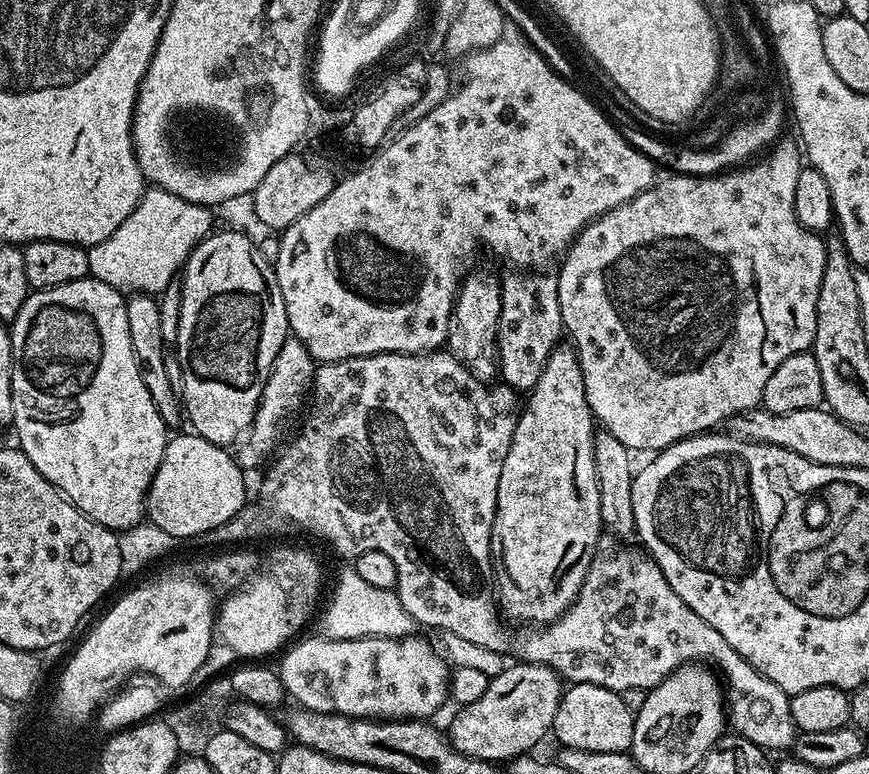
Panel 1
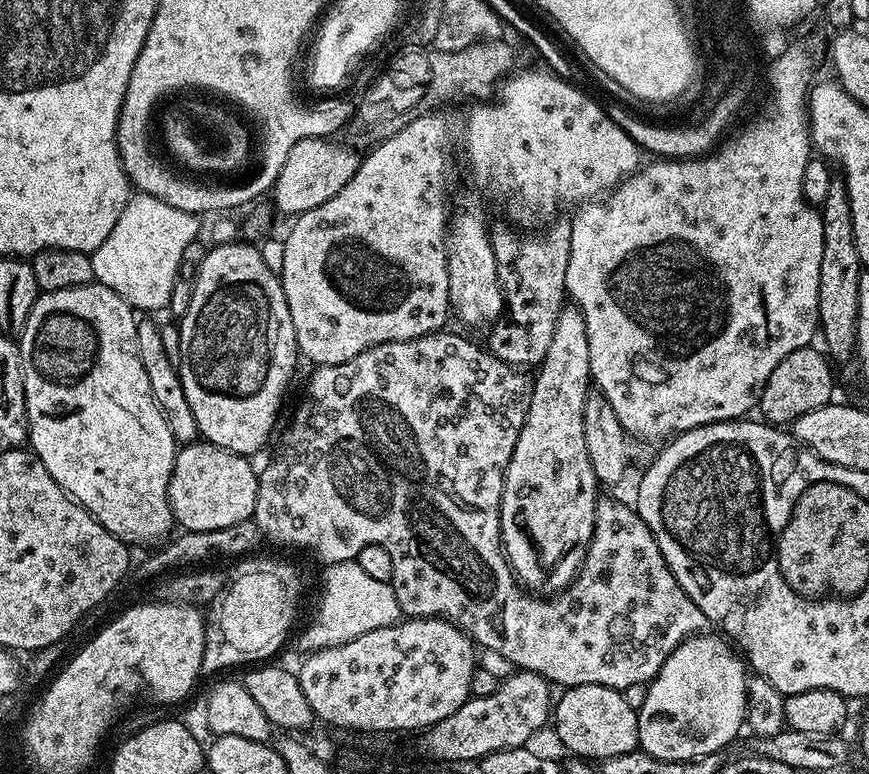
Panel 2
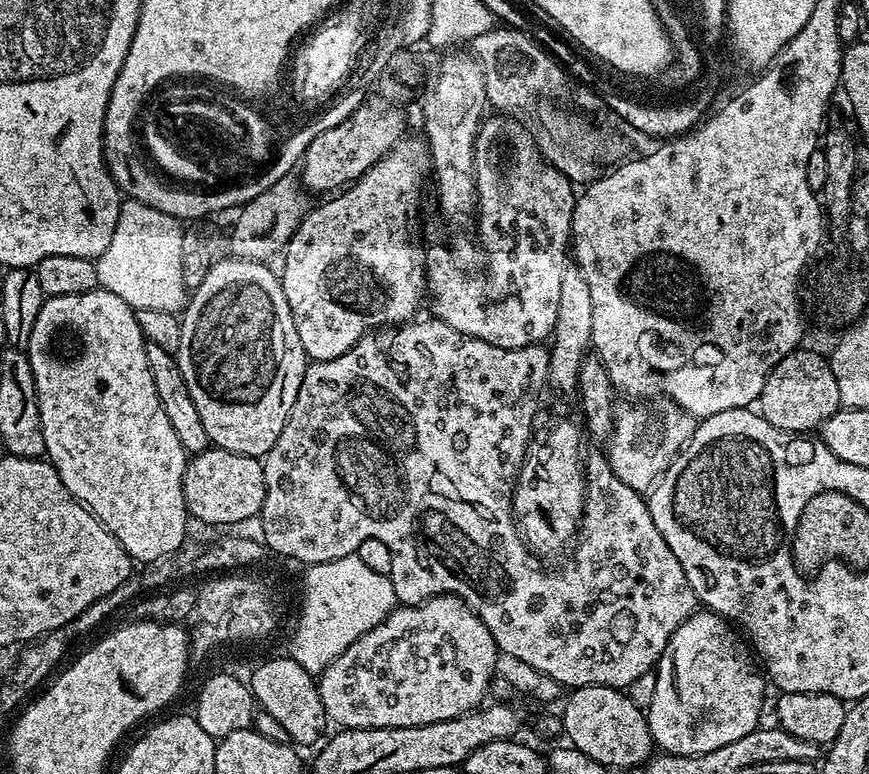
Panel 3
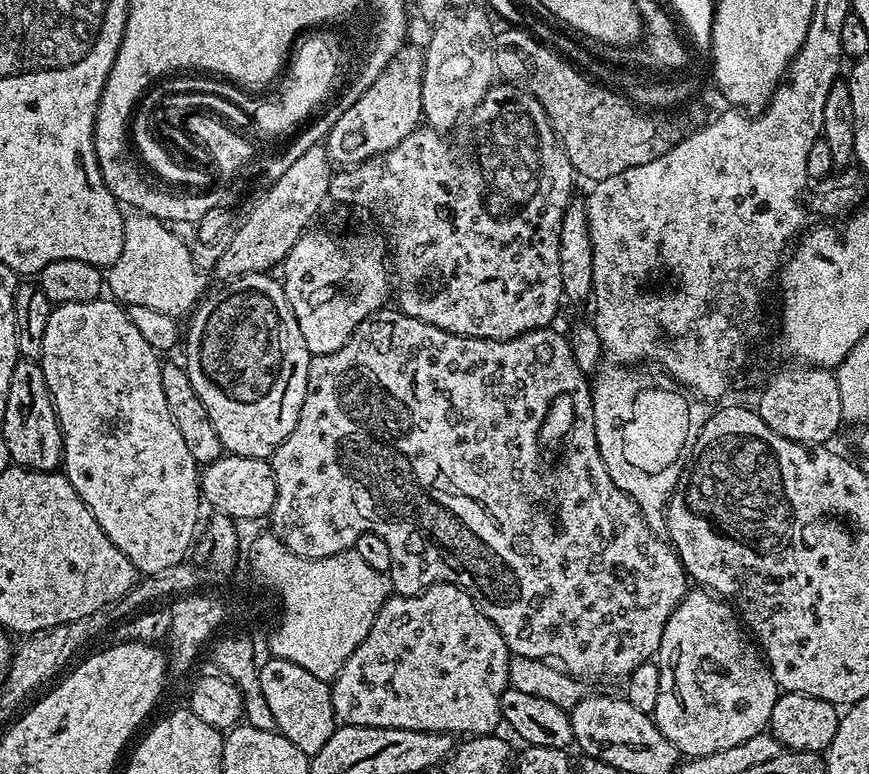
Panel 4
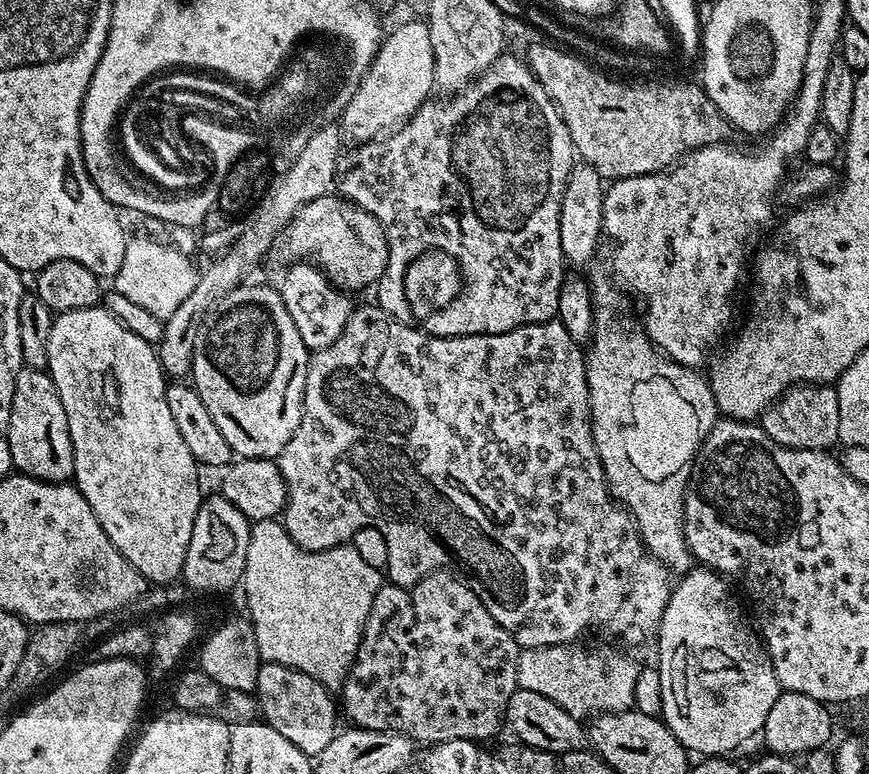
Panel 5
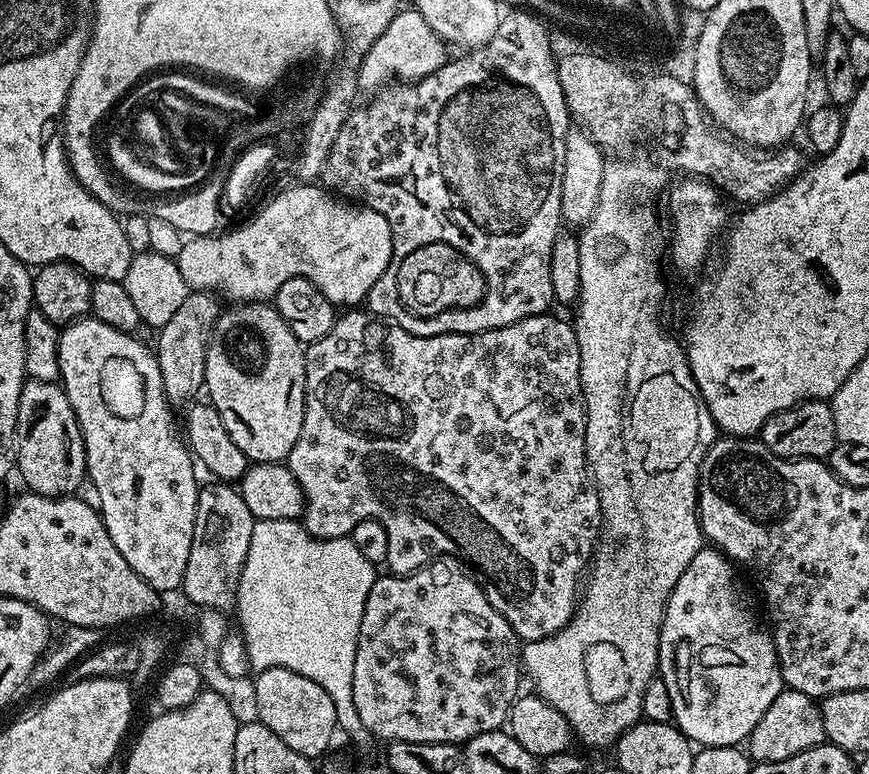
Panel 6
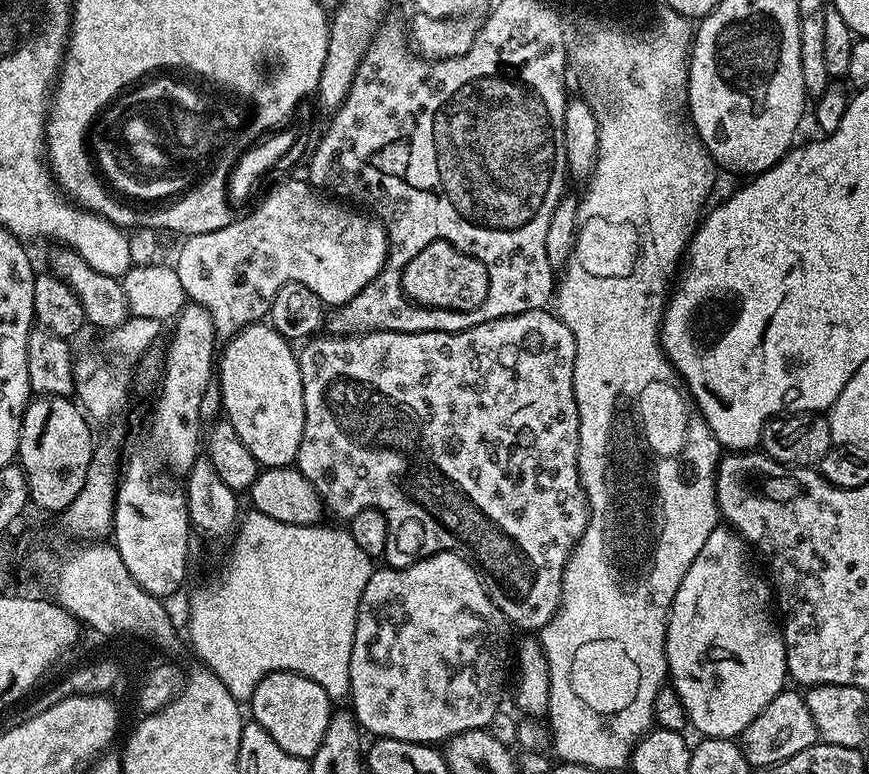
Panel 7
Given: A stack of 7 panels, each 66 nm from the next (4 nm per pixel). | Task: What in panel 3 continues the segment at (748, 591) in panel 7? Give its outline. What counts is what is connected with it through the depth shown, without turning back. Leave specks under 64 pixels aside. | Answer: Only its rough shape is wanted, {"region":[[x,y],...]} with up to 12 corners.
{"region":[[697,610],[654,669],[660,752],[761,727],[766,680],[741,633]]}

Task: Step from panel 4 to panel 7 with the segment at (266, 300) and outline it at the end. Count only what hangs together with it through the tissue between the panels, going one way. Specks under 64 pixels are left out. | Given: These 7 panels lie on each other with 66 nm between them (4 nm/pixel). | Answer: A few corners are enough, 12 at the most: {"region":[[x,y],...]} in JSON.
{"region":[[271,323],[223,345],[223,415],[264,468],[304,429],[293,345]]}

